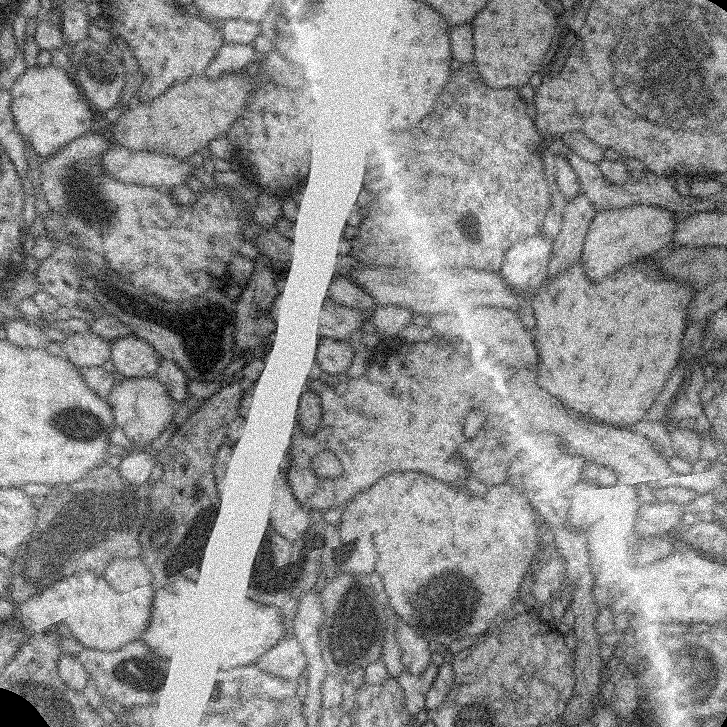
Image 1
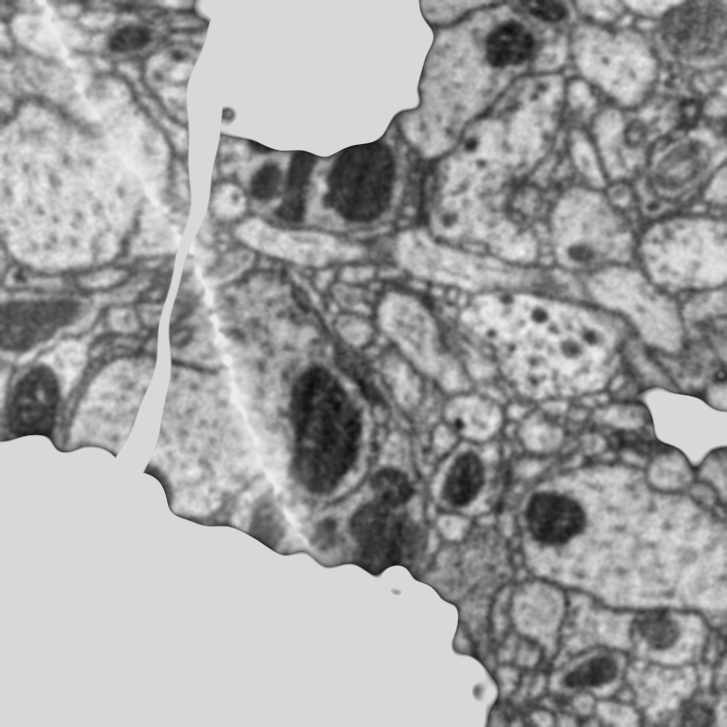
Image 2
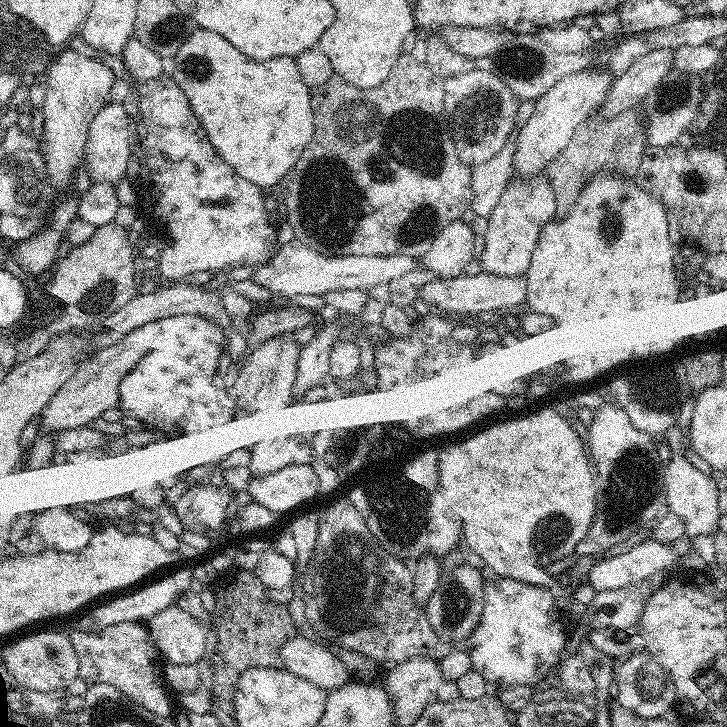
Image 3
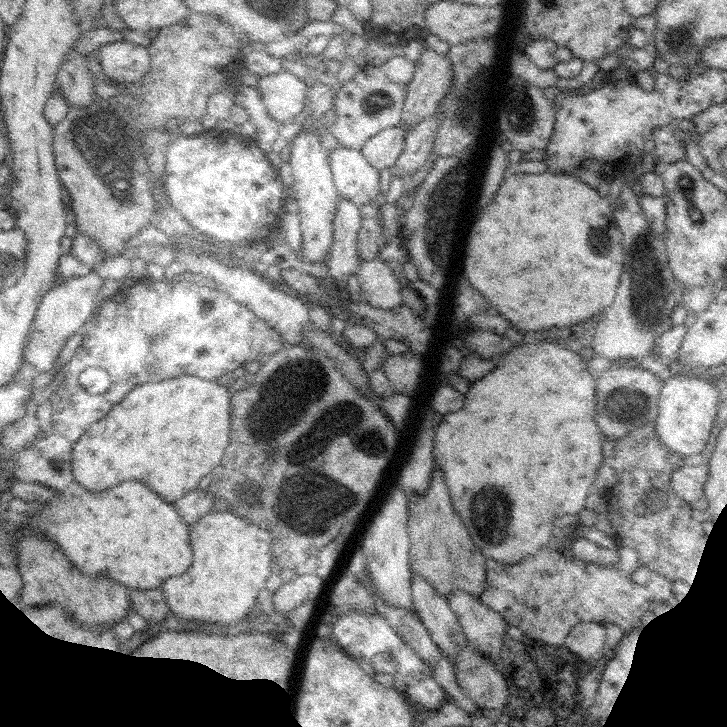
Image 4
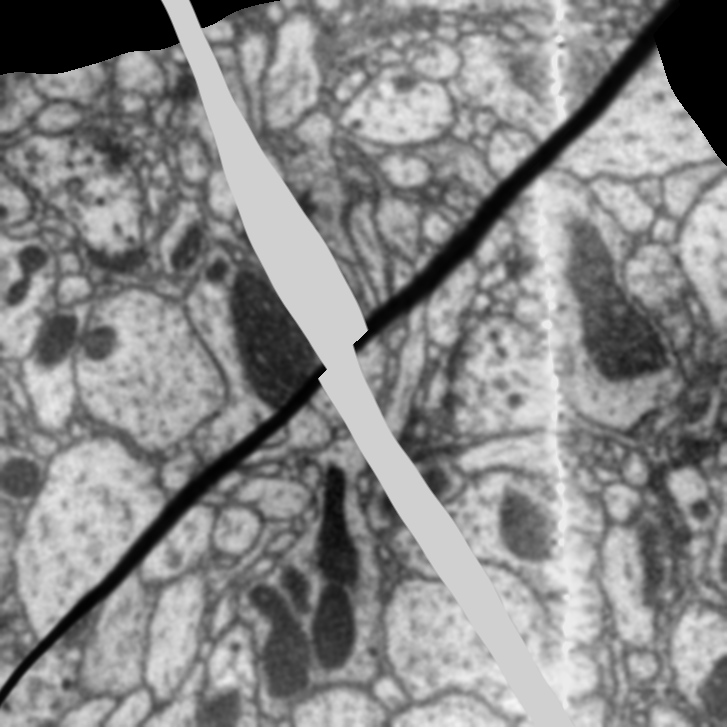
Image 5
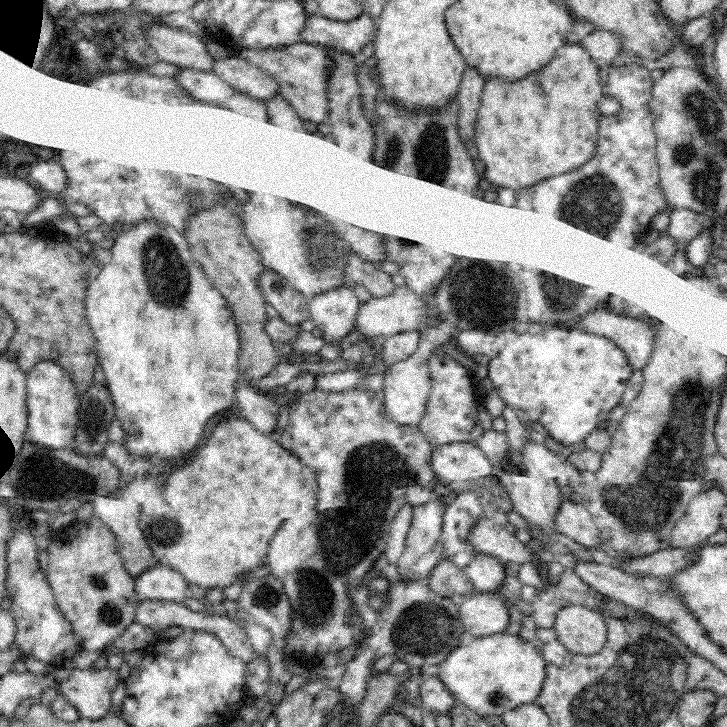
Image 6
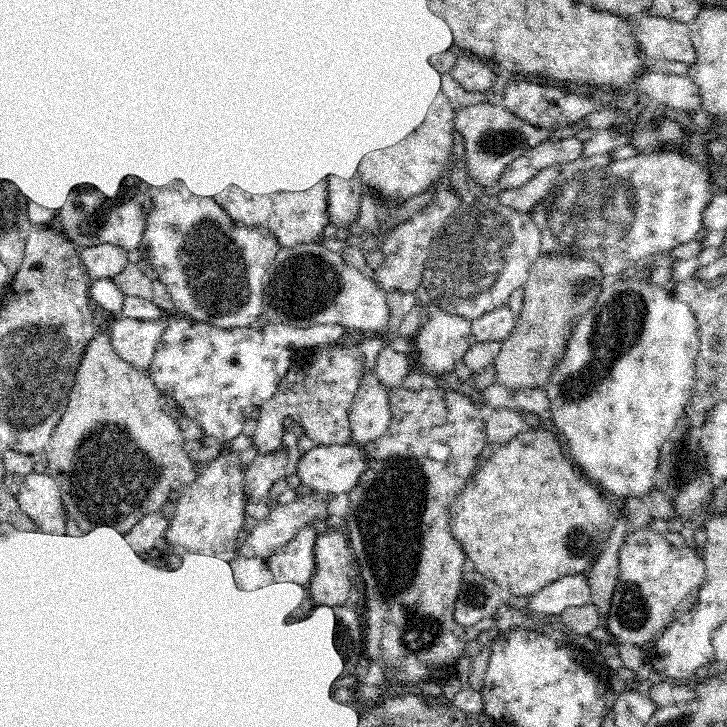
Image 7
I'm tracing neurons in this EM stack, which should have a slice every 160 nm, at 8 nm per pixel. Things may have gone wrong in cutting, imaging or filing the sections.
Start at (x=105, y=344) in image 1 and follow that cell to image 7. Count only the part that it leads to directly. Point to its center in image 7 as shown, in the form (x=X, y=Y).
(x=154, y=526)

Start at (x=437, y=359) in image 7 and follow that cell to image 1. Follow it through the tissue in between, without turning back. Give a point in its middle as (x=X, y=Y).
(x=527, y=264)

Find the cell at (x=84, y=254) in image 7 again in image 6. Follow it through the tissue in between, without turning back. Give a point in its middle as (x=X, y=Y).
(x=683, y=225)

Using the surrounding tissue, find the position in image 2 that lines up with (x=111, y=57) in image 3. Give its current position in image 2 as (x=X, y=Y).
(x=593, y=48)

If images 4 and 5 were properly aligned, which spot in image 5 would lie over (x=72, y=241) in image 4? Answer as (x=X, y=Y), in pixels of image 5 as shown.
(x=639, y=462)

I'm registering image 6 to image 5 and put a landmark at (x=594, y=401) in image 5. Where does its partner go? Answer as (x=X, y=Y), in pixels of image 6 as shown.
(x=664, y=331)

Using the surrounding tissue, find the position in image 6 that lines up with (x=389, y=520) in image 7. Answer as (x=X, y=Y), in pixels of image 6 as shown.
(x=352, y=518)

